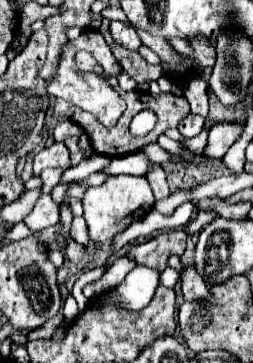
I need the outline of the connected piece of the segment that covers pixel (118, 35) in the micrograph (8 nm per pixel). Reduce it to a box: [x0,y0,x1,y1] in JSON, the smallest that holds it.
[110,22,142,50]

